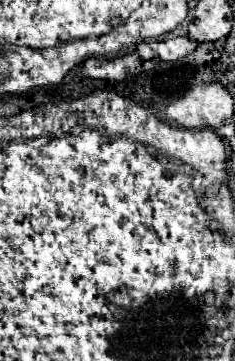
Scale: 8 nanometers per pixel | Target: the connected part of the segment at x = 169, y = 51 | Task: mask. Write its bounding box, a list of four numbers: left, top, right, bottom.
[137,37,197,61]

